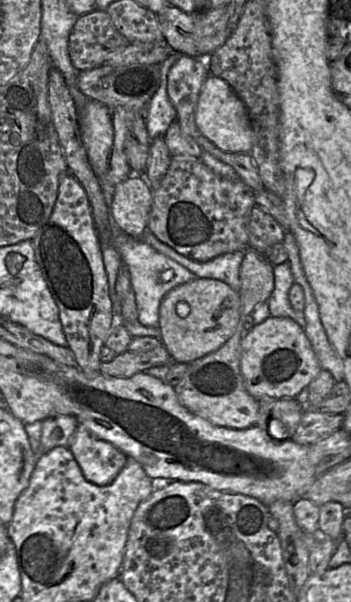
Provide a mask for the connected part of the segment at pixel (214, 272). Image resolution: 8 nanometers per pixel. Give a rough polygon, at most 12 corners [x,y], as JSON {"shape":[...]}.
{"shape":[[142,238],[196,277],[225,282],[240,293],[240,266],[246,250],[197,262],[158,240]]}

